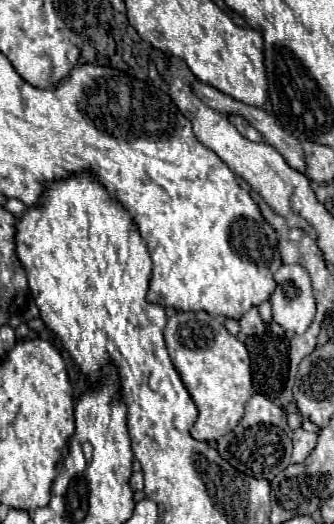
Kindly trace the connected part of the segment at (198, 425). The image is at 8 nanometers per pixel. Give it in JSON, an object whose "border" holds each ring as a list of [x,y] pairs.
{"border":[[[178,311],[174,317],[168,319],[164,339],[168,355],[198,407],[198,419],[192,425],[190,435],[206,443],[216,441],[238,425],[244,415],[244,405],[252,397],[250,357],[244,343],[240,343],[234,335],[226,331],[222,319],[210,317],[206,311]]]}

